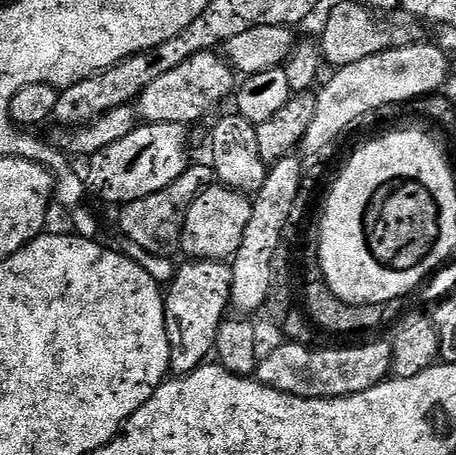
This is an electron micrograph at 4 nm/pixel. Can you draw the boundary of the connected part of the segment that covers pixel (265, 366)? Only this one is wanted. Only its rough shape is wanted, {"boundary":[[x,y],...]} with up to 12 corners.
{"boundary":[[387,339],[353,348],[279,344],[255,379],[333,400],[389,379]]}

